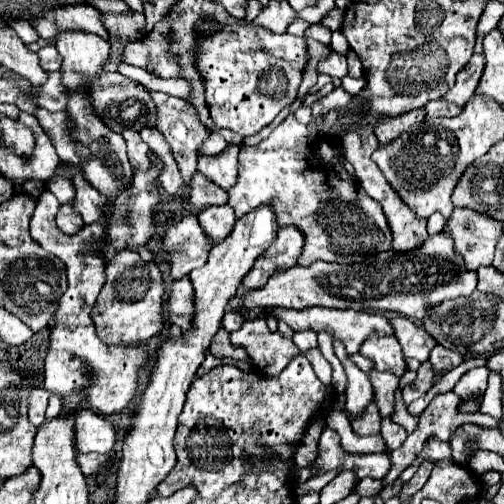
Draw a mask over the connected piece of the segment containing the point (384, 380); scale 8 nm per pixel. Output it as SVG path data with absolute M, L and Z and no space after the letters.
M370 371L368 373L372 387L374 387L374 399L380 409L382 417L392 417L394 413L394 393L398 389L398 377L392 373L380 373L380 371Z

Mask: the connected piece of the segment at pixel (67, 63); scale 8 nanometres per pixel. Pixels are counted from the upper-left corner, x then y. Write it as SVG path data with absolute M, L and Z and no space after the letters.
M60 31L56 35L56 49L62 55L64 85L78 89L82 79L94 79L102 73L102 65L108 61L110 41L88 31Z

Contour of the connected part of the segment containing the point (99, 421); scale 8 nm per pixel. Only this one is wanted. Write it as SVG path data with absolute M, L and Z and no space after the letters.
M78 409L74 413L74 441L78 453L108 453L116 443L116 431L108 419Z

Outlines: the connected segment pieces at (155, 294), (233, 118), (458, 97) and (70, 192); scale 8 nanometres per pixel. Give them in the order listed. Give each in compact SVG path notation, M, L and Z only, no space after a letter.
M126 249L106 263L106 283L90 311L100 341L106 345L132 345L158 335L162 323L164 285L154 261L142 261L138 251Z
M214 19L198 21L198 33L202 37L202 45L196 49L196 69L204 81L204 97L210 117L220 129L230 129L242 137L256 135L262 127L272 123L284 107L294 103L296 91L302 83L302 71L308 61L304 37L294 37L288 33L278 35L248 21L224 27Z
M472 55L470 63L458 73L456 77L456 85L444 95L446 101L452 101L456 105L466 105L468 99L474 95L476 87L478 87L478 81L482 77L482 71L484 71L484 55Z
M54 175L50 179L50 185L48 189L58 197L60 203L72 203L74 201L74 195L76 195L76 189L72 185L72 181L64 175Z

